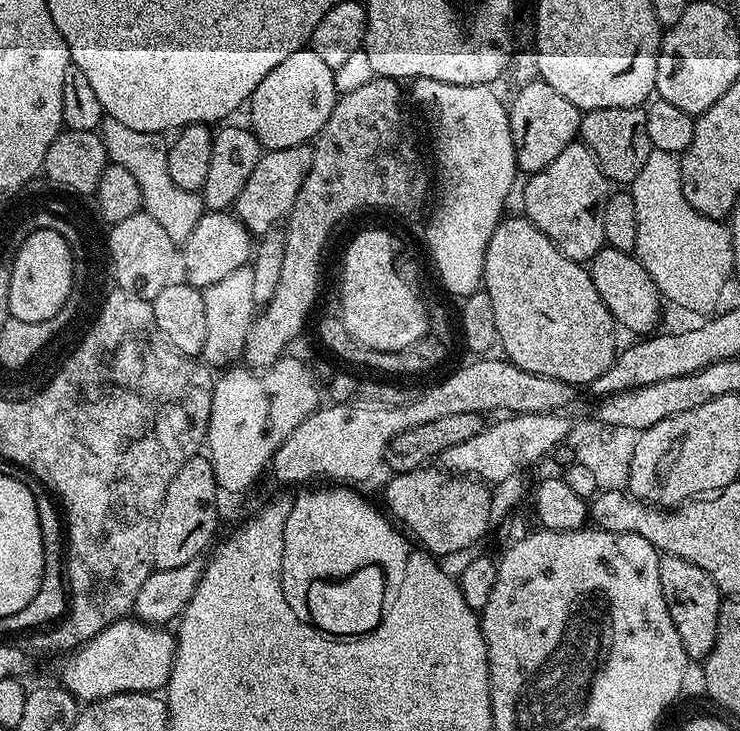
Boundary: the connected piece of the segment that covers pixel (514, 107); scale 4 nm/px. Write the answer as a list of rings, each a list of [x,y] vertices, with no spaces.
[[[537,79],[528,85],[519,87],[515,91],[516,97],[513,98],[512,104],[507,105],[508,117],[510,118],[510,134],[514,142],[514,154],[516,155],[516,167],[521,173],[531,174],[550,166],[566,146],[570,146],[577,139],[580,131],[581,109],[575,108],[570,102],[570,98],[562,98],[554,86],[550,86],[545,80]]]

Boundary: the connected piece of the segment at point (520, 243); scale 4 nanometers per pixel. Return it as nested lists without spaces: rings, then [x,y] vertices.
[[[523,215],[510,216],[501,219],[490,238],[490,246],[486,246],[482,281],[483,291],[487,292],[494,305],[494,326],[499,347],[504,347],[503,355],[510,363],[530,374],[558,378],[573,386],[591,385],[616,361],[616,320],[606,302],[602,302],[598,290],[594,290],[591,271],[581,261],[566,258],[556,243]]]

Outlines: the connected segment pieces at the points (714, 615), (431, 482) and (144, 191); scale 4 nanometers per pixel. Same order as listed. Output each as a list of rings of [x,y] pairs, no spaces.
[[[661,555],[658,574],[662,578],[662,594],[674,618],[674,630],[682,638],[689,661],[702,662],[710,654],[718,634],[718,614],[722,603],[720,587],[712,581],[710,574],[677,556]]]
[[[436,466],[416,468],[413,472],[397,471],[395,475],[384,488],[383,507],[418,539],[424,537],[423,546],[429,551],[439,551],[442,558],[449,558],[455,552],[466,551],[475,540],[480,540],[487,534],[488,523],[492,524],[494,520],[491,514],[492,493],[487,483],[475,478],[461,478]]]
[[[105,115],[99,126],[99,134],[108,151],[109,161],[113,164],[121,164],[130,174],[134,174],[134,182],[138,182],[138,190],[142,194],[142,208],[148,213],[177,246],[183,245],[185,238],[198,226],[200,217],[206,209],[203,199],[197,193],[190,190],[182,190],[182,186],[174,184],[174,178],[170,178],[170,170],[166,166],[168,149],[163,135],[142,130],[130,130],[118,122],[118,118]]]

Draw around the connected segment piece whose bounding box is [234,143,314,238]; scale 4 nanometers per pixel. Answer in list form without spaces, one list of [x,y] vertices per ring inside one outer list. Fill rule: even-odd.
[[[307,143],[289,148],[273,148],[261,155],[258,166],[254,166],[234,205],[234,214],[253,237],[265,236],[287,221],[294,206],[294,198],[298,198],[298,190],[302,190],[302,182],[306,182],[306,174],[310,174],[310,162],[314,162],[312,149],[313,145]]]

